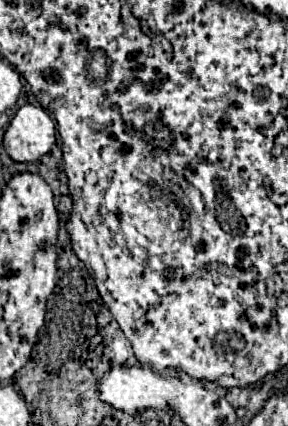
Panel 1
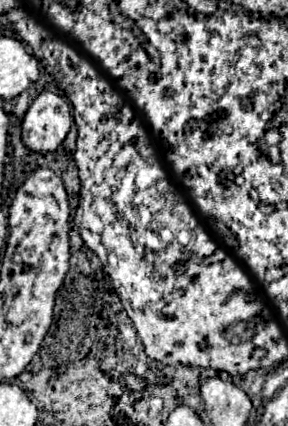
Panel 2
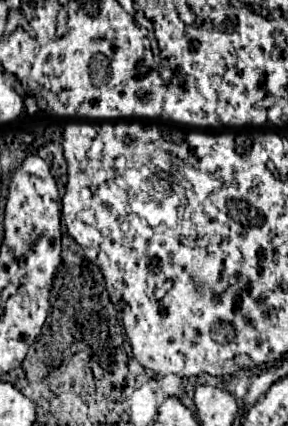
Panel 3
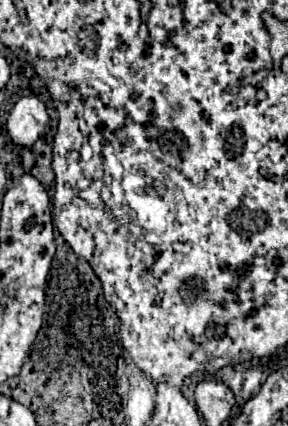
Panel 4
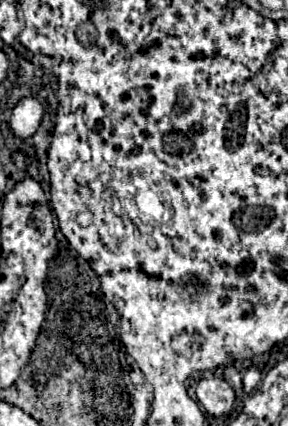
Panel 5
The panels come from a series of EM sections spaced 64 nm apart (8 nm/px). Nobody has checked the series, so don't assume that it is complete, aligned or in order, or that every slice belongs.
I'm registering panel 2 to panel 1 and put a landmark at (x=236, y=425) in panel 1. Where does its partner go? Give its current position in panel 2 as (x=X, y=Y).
(x=251, y=414)

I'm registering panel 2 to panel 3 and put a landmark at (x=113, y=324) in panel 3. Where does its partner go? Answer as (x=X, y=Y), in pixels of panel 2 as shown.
(x=124, y=326)

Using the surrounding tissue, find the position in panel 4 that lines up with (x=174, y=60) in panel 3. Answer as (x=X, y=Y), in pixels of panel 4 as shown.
(x=162, y=35)

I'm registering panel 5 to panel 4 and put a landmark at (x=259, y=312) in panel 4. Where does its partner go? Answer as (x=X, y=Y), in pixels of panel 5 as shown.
(x=260, y=310)

